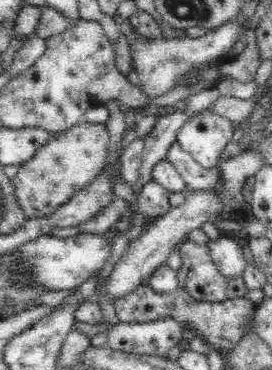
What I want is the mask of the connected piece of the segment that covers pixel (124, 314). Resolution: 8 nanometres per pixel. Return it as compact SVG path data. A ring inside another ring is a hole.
M148 284L139 285L124 296L113 298L113 307L120 322L149 321L157 318L173 316L181 322L181 326L193 327L201 334L211 348L230 350L243 335L246 327L253 326L254 303L246 297L237 297L217 303L197 301L179 286L171 293L155 293Z

